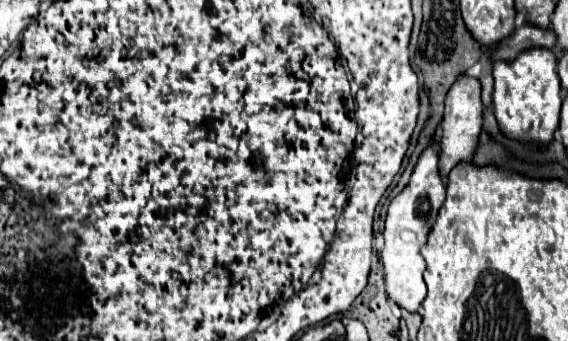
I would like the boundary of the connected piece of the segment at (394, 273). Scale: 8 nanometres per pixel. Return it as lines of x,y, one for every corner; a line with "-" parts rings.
432,143
418,159
416,169
410,177
410,183
404,187
400,195
396,195
388,207
386,213
386,227
384,227
384,249
380,253
382,267
384,267
384,287
388,301
396,303
398,307
418,313
424,297
426,297
426,283
422,279
424,273
424,257
420,255
420,249
424,245
424,235
432,229
432,223
436,221
436,215
446,199
444,181
440,179
438,171
438,153
436,145

